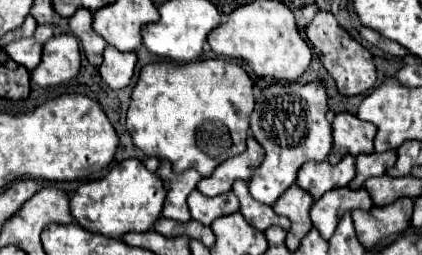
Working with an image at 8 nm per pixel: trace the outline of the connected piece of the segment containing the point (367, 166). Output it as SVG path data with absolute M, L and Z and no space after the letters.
M395 150L385 151L385 153L371 153L371 155L359 155L359 157L355 157L355 161L357 161L357 175L355 175L355 179L349 183L349 189L357 191L357 189L363 187L365 179L387 173L387 169L395 165L396 159L397 153Z

